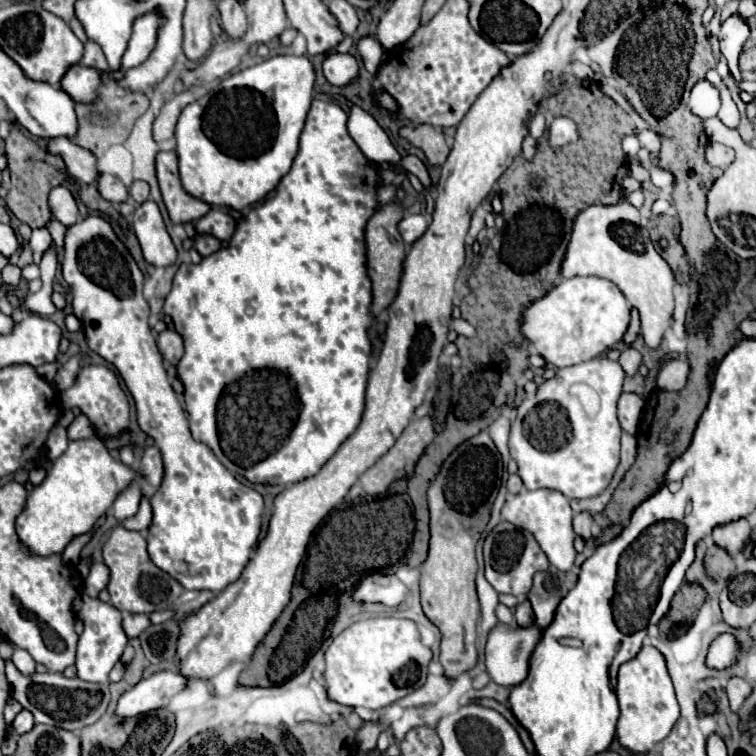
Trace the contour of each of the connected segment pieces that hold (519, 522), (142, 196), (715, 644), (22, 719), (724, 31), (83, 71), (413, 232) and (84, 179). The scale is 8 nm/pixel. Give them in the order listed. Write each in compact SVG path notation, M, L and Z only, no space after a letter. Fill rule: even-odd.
M536 489L536 491L520 491L518 495L510 495L502 507L502 519L514 523L516 527L532 531L542 551L546 553L550 565L560 571L570 571L574 567L576 549L574 549L574 531L572 531L574 511L570 509L570 499L556 489Z
M134 181L130 185L130 197L136 201L136 203L144 203L148 197L150 197L150 187L148 183L144 181Z
M720 633L718 637L714 637L714 641L708 647L708 655L706 655L706 667L710 669L728 669L736 663L740 655L740 643L736 639L734 633Z
M22 709L22 711L16 715L16 719L12 721L12 727L14 727L14 733L18 733L18 735L22 735L22 733L28 733L28 731L34 727L32 713Z
M738 13L730 15L722 23L722 29L720 29L720 35L718 35L718 39L720 39L720 51L728 59L728 67L730 67L730 71L732 71L732 75L734 75L736 81L740 81L738 55L742 51L744 41L748 39L748 35L750 35L748 21L742 15L738 15Z
M74 65L62 79L62 89L80 103L90 103L98 99L100 71L84 65Z
M406 215L400 223L398 223L398 231L404 239L404 245L410 249L428 229L428 219L424 215Z
M66 137L50 139L48 147L52 147L52 151L56 151L56 155L60 155L64 159L66 169L74 179L78 179L80 183L88 183L88 185L98 181L100 171L96 167L96 157L92 151L72 143Z

